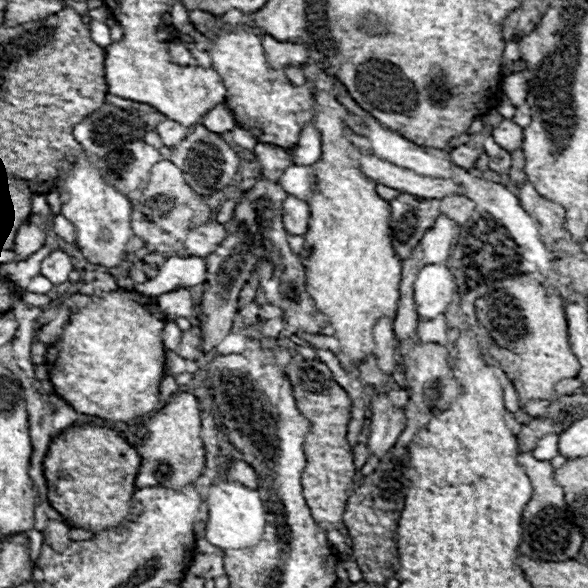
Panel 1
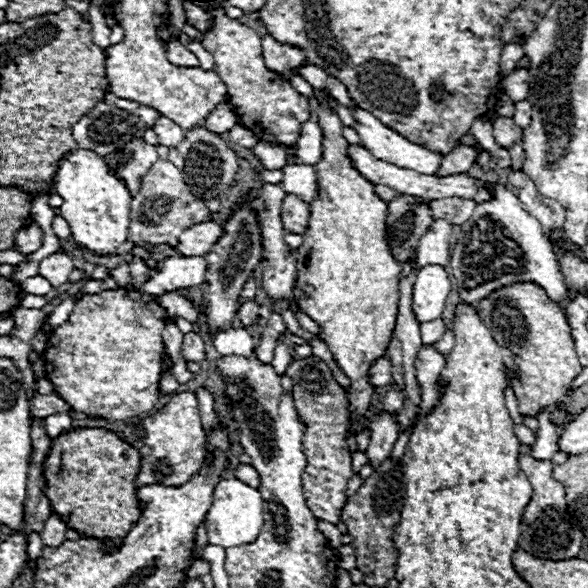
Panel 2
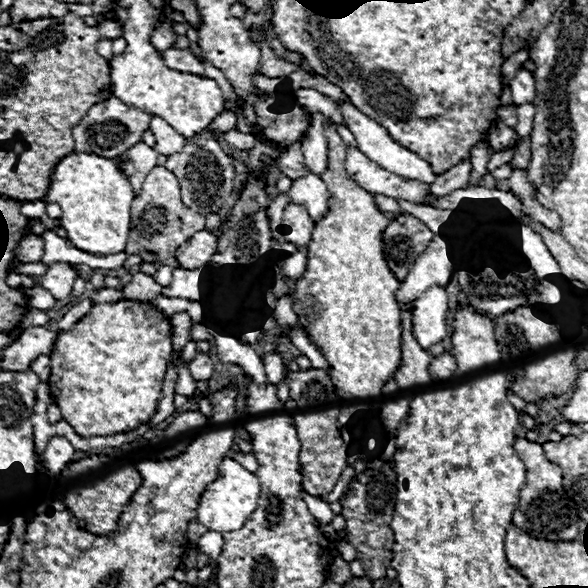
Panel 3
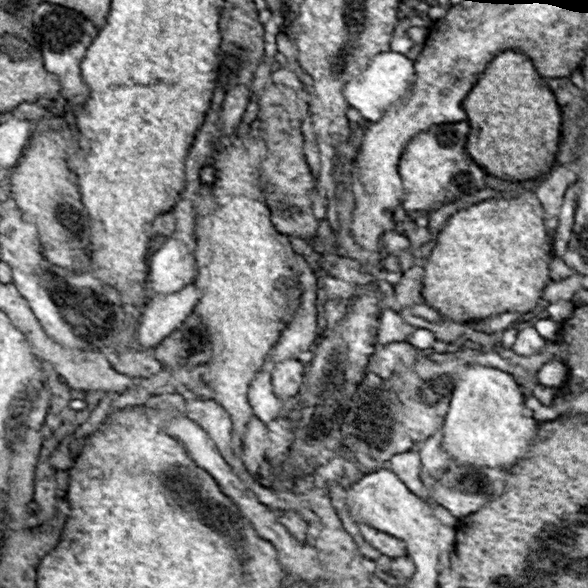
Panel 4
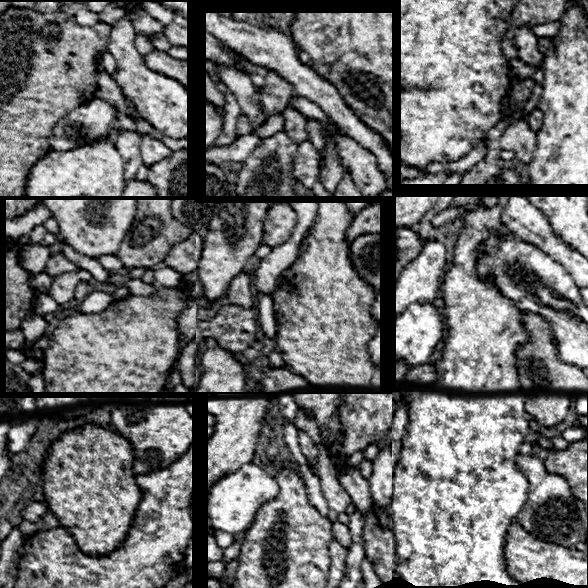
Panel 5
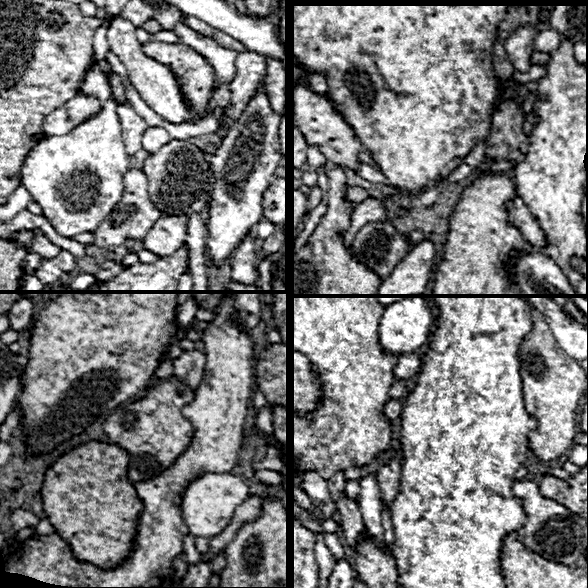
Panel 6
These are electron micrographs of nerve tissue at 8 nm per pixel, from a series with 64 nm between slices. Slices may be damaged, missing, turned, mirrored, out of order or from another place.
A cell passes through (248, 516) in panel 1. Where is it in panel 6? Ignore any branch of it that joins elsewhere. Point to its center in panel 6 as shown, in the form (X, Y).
(209, 505)

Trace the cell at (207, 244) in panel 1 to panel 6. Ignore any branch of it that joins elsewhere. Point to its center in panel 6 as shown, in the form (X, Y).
(168, 235)

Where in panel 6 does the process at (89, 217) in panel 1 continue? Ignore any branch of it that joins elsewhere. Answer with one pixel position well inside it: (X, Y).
(78, 179)

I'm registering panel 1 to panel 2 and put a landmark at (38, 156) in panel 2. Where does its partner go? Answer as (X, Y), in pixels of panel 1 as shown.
(38, 156)

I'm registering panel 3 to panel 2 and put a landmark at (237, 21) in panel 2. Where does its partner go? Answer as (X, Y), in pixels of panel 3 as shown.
(238, 25)

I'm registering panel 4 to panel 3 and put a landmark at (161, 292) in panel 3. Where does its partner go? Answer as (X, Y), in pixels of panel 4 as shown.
(428, 322)

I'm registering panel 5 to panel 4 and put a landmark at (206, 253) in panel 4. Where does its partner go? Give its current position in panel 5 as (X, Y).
(374, 350)

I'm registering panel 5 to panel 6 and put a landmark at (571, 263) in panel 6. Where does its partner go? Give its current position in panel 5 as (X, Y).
(576, 269)

